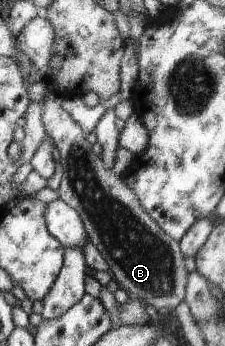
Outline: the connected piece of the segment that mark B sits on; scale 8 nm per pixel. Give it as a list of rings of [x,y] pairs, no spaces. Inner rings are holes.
[[[46,86],[41,120],[60,153],[59,162],[64,171],[58,189],[61,200],[80,214],[89,242],[106,260],[111,277],[130,297],[154,309],[165,307],[174,312],[185,300],[189,276],[179,242],[163,232],[144,211],[136,194],[124,183],[123,176],[116,176],[94,154],[84,130],[63,110],[64,100],[53,92],[54,87]]]

